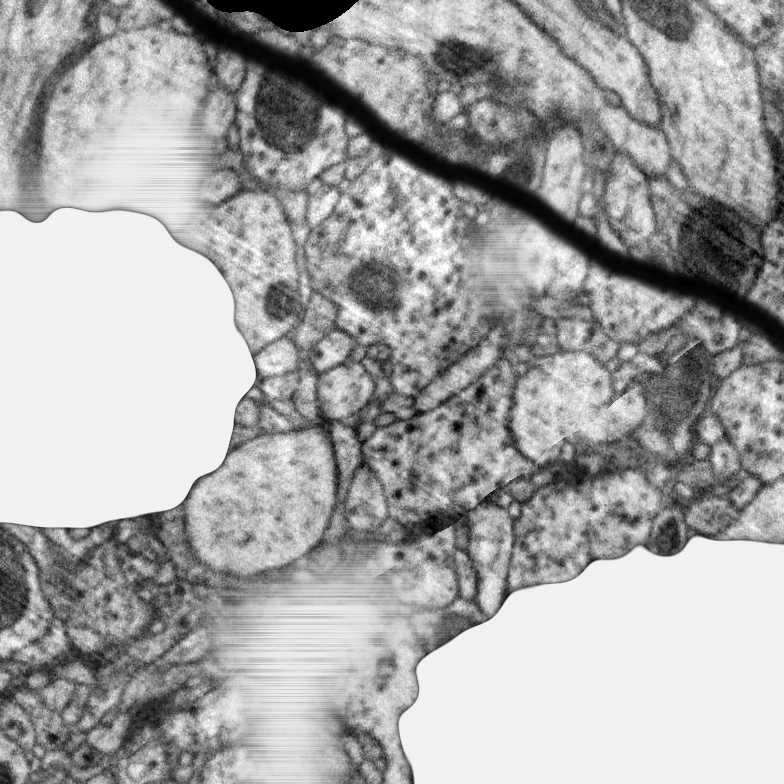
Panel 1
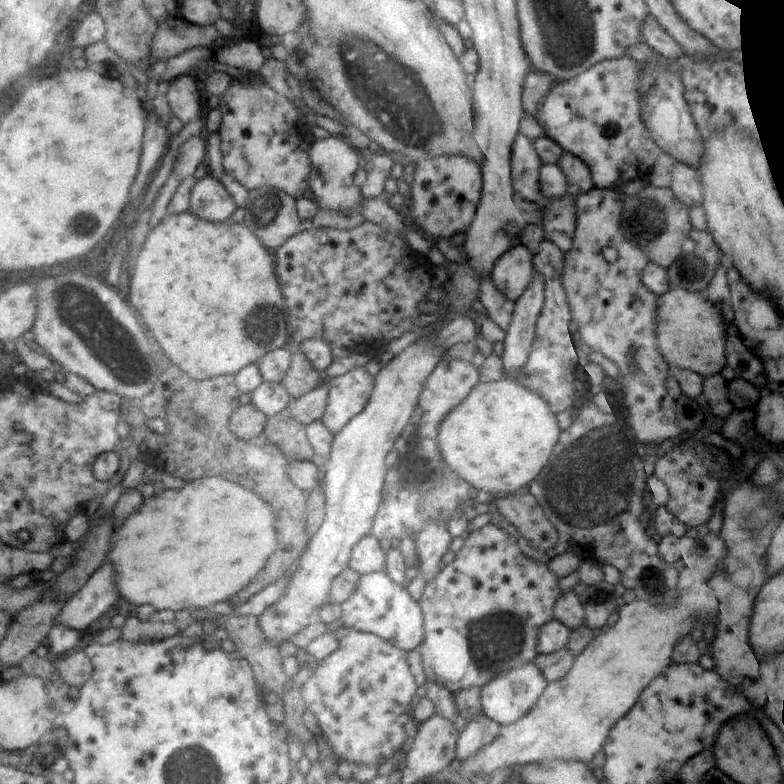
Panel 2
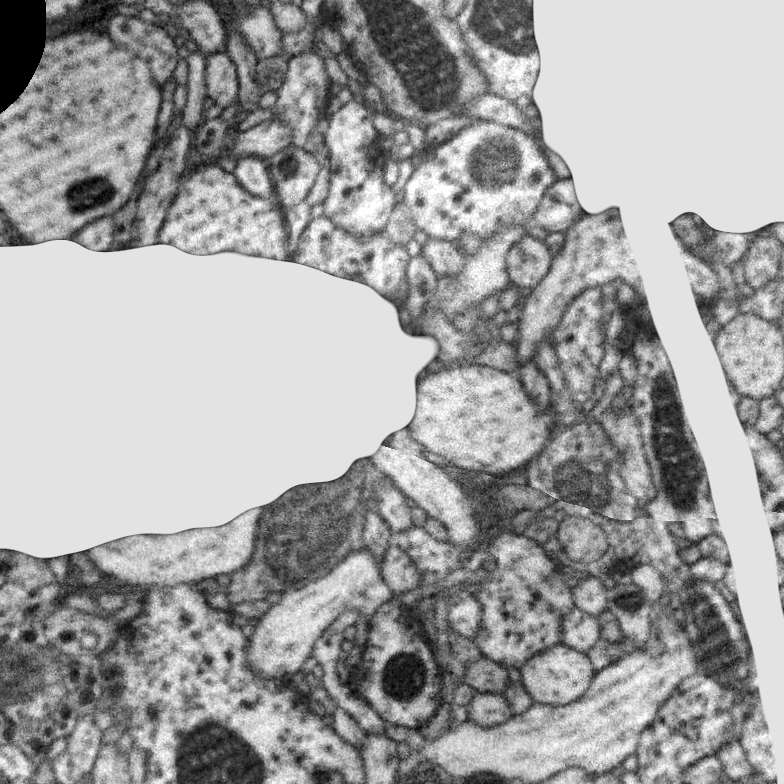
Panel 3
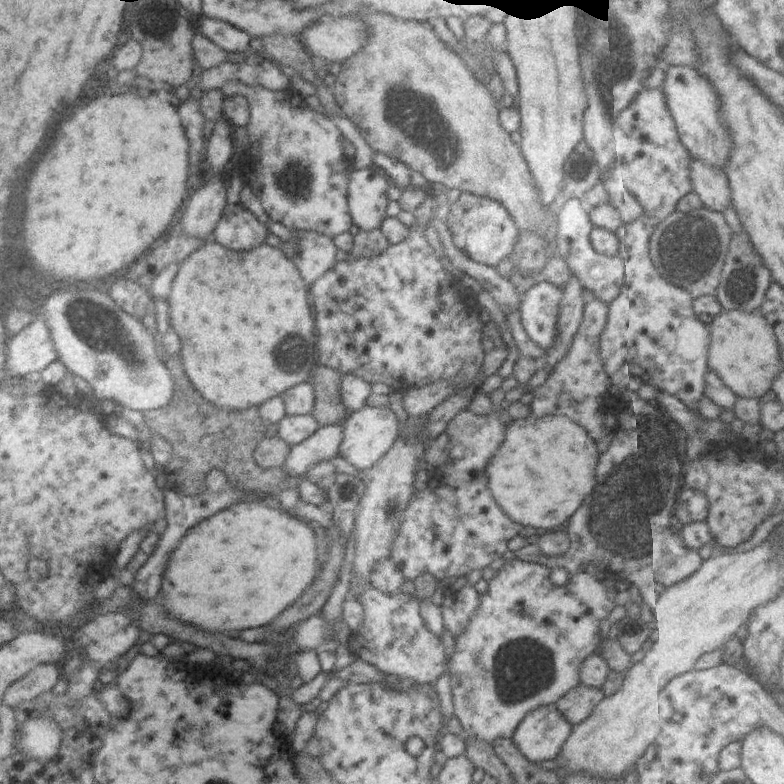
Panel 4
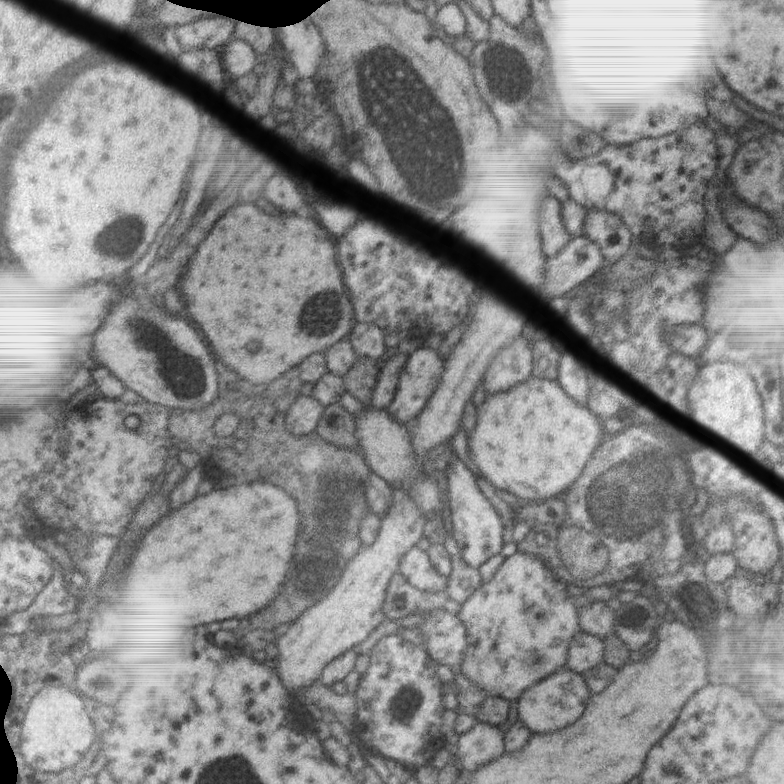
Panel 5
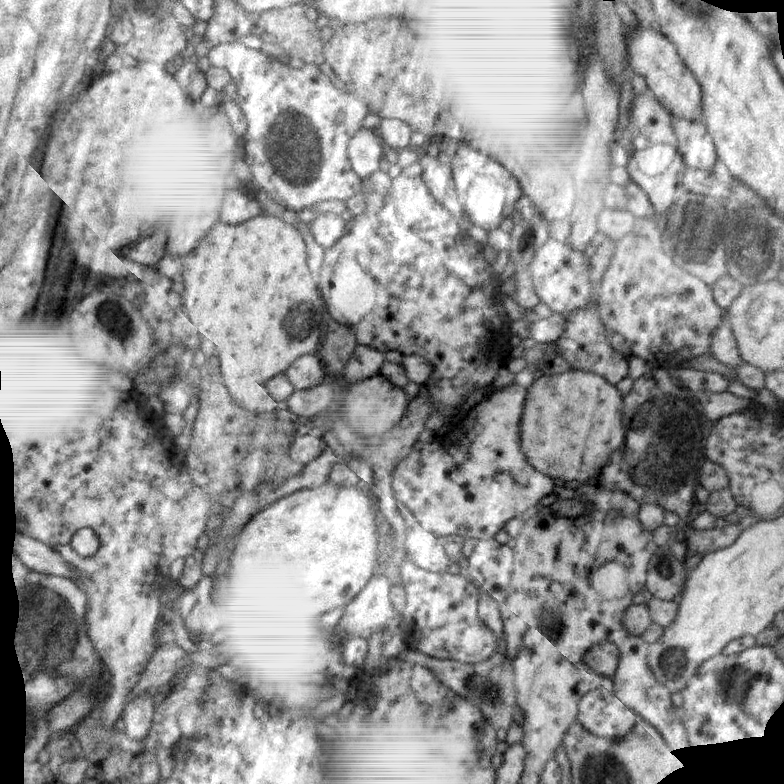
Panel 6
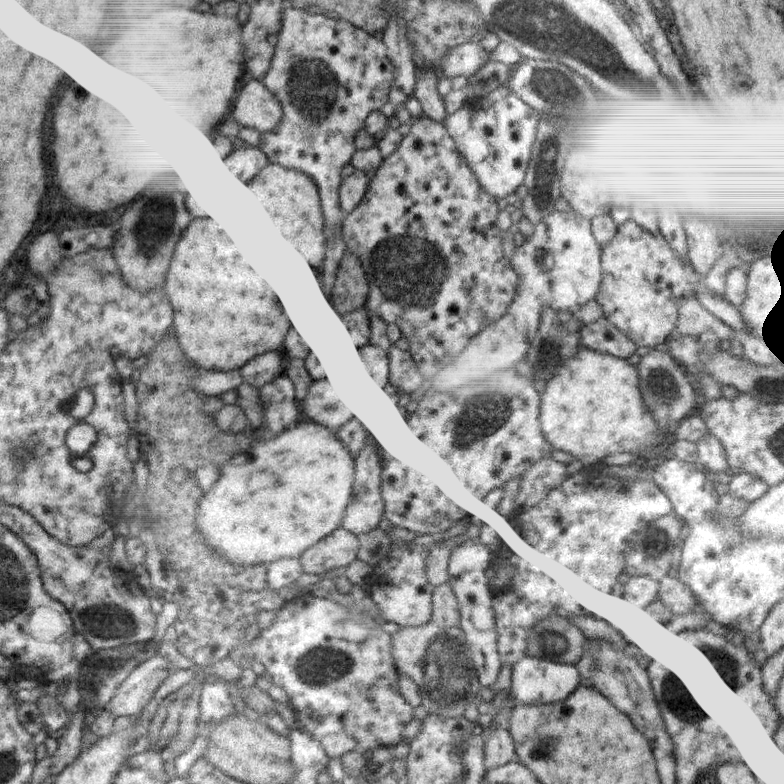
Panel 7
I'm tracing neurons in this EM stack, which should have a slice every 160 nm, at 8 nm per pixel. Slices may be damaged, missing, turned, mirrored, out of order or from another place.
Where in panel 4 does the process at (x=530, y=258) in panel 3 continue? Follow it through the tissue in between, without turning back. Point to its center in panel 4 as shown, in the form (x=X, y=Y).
(x=540, y=307)

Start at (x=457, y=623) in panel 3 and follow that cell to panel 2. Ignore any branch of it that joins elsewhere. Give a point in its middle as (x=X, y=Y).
(x=379, y=606)

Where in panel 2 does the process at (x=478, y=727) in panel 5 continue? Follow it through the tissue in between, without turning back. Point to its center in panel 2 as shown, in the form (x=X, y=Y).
(x=434, y=748)

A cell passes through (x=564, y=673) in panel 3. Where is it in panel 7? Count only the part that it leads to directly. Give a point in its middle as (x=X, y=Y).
(x=535, y=681)

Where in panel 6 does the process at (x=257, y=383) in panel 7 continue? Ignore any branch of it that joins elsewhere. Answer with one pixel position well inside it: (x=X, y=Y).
(x=309, y=371)

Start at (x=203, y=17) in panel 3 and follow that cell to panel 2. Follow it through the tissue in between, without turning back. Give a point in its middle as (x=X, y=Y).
(x=183, y=100)

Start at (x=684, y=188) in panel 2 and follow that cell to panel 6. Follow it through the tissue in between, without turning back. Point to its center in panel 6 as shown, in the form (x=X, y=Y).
(x=695, y=143)

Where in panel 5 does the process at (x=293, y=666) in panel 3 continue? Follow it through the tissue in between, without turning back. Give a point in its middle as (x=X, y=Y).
(x=347, y=618)

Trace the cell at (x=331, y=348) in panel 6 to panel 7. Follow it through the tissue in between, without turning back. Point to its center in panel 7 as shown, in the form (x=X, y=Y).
(x=350, y=291)

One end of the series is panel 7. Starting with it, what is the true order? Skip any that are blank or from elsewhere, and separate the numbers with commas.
7, 1, 6, 4, 2, 5, 3

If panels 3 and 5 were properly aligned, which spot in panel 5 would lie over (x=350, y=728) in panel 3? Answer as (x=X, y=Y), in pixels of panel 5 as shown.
(x=355, y=764)

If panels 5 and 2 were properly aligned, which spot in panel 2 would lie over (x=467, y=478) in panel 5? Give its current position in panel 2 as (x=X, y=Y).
(x=415, y=472)

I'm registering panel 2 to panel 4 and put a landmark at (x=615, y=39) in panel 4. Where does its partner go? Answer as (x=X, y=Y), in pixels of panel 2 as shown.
(x=568, y=15)

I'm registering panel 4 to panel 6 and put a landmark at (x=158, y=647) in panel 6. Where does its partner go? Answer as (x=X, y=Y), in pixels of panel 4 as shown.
(x=104, y=641)

